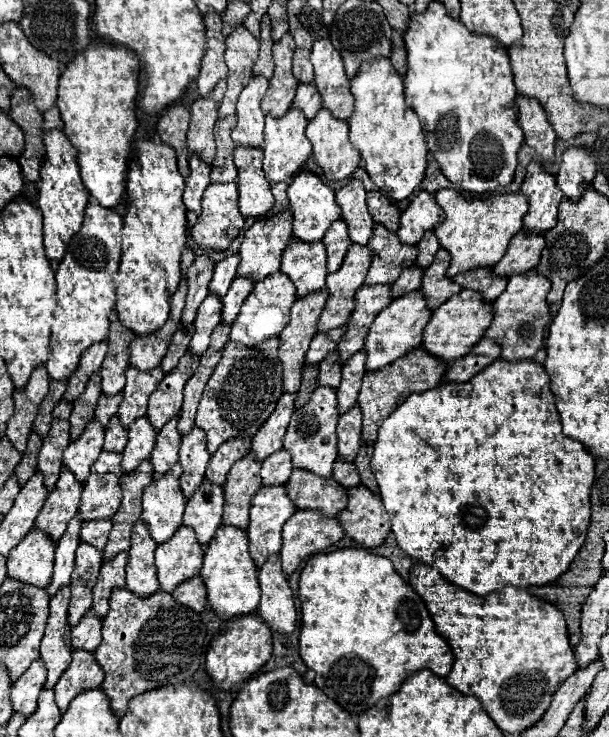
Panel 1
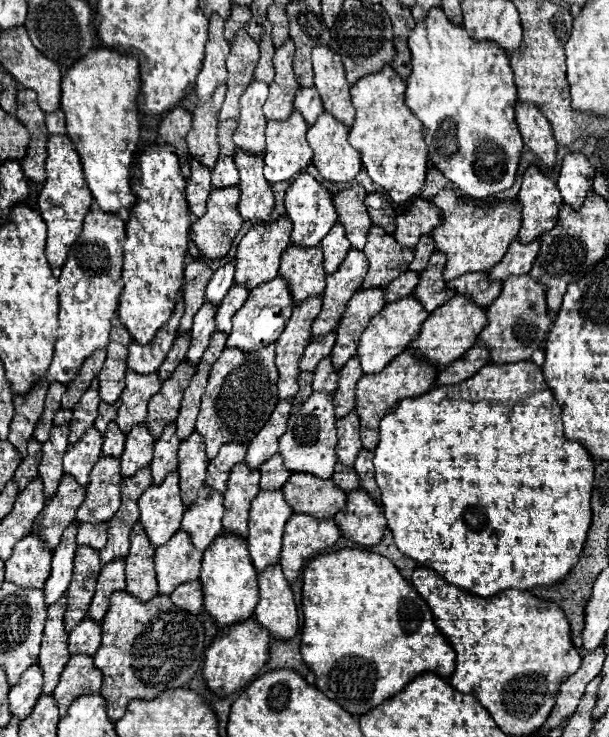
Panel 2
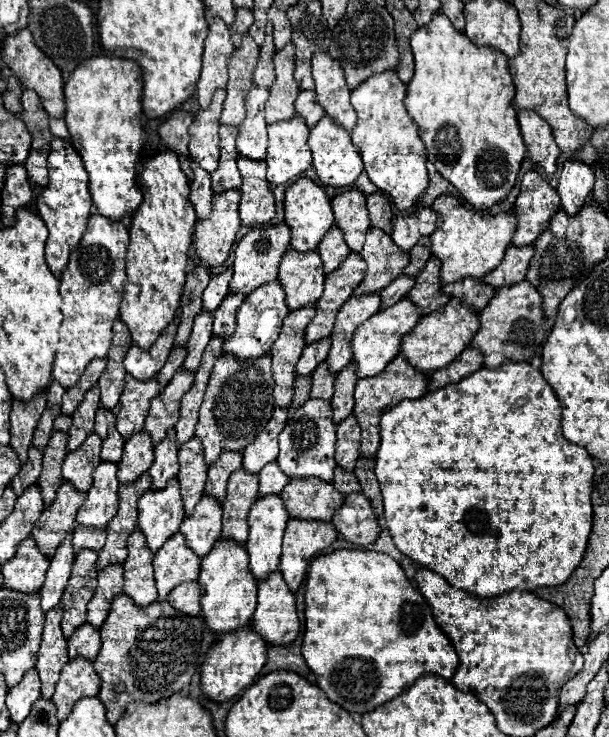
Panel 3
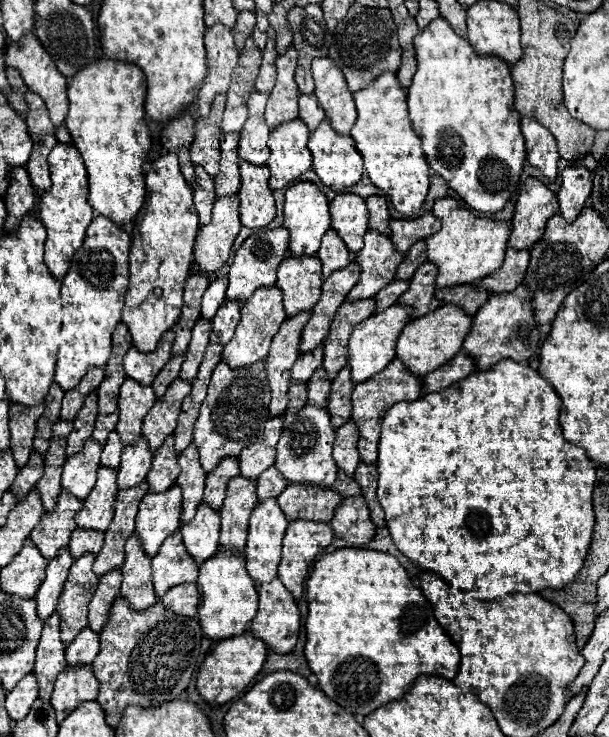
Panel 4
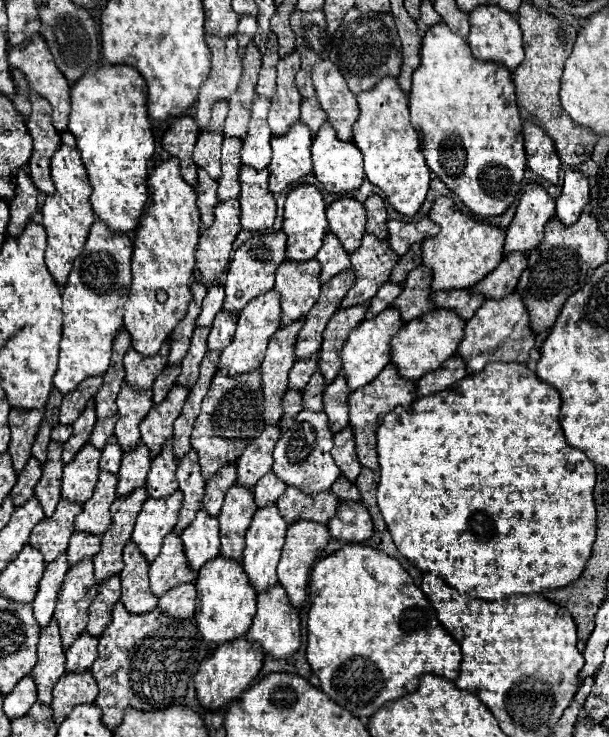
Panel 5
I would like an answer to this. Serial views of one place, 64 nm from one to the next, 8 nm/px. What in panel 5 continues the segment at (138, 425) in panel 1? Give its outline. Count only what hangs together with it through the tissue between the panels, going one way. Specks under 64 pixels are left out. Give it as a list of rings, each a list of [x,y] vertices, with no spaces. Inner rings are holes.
[[[138,444],[134,450],[124,452],[120,472],[118,472],[118,496],[128,496],[134,488],[146,484],[150,472],[150,452],[144,444]]]

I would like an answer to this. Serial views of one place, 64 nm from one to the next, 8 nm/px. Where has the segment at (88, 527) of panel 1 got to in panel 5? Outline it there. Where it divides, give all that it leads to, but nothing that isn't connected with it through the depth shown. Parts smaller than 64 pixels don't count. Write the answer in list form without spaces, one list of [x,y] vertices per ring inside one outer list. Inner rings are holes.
[[[74,532],[74,536],[70,538],[68,544],[68,564],[74,566],[78,564],[82,558],[86,556],[94,556],[100,550],[100,536],[90,536],[84,532]]]

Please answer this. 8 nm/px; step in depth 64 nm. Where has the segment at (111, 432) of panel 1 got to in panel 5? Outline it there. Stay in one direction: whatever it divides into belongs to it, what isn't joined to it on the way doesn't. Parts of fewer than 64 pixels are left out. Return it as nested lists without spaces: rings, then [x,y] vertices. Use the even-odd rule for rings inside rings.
[[[110,436],[108,444],[102,448],[102,458],[100,458],[100,470],[106,470],[106,472],[118,472],[120,468],[120,460],[122,460],[122,448],[118,446],[118,440],[116,436]]]

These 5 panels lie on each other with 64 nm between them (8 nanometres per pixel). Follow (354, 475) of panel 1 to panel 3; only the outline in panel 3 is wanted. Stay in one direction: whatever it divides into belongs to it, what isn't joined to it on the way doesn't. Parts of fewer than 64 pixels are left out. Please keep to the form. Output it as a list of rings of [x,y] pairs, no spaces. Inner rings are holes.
[[[336,468],[334,472],[334,480],[332,480],[334,488],[342,494],[350,494],[350,492],[360,492],[360,484],[358,484],[358,478],[352,474],[352,472],[346,472],[344,468]]]

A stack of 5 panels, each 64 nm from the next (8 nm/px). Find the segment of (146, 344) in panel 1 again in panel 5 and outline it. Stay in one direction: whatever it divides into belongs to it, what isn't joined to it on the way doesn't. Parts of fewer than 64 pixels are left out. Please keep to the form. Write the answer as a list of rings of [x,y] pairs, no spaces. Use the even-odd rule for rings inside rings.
[[[170,338],[162,344],[160,352],[156,356],[144,358],[134,348],[130,348],[124,356],[124,368],[126,368],[126,382],[132,384],[136,390],[150,390],[156,376],[166,368],[166,356],[170,352]]]

